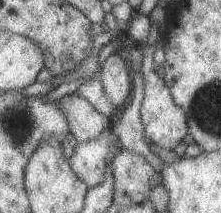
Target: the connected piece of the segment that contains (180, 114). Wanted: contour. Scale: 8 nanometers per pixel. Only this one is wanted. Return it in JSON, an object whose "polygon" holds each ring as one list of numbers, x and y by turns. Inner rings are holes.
{"polygon":[[149,45,143,49,143,61,141,70,144,79,144,100,140,109,140,117,144,125,144,135,151,141,165,149,175,149,179,143,182,143,185,135,189,133,187,114,185,110,175,103,170,89,166,86,166,81,157,74,157,65,154,62,154,46]]}

